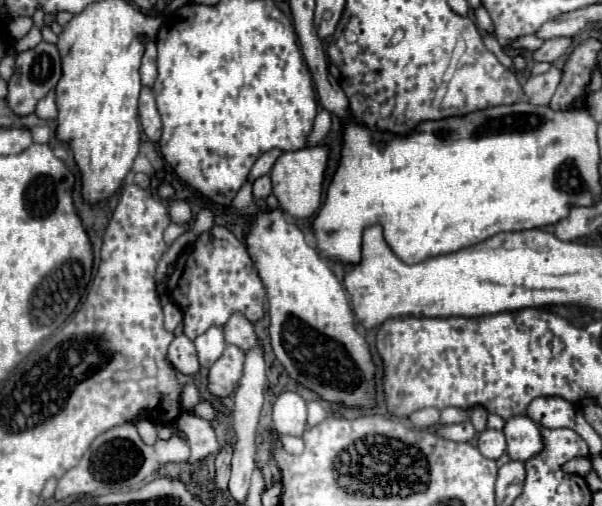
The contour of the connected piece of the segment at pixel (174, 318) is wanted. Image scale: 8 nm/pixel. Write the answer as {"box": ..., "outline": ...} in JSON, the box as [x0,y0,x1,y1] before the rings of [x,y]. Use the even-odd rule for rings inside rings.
{"box":[163,302,183,330],"outline":[[[167,302],[165,308],[163,308],[163,312],[165,312],[165,328],[167,330],[175,330],[181,324],[181,320],[183,320],[183,312],[173,302]]]}

